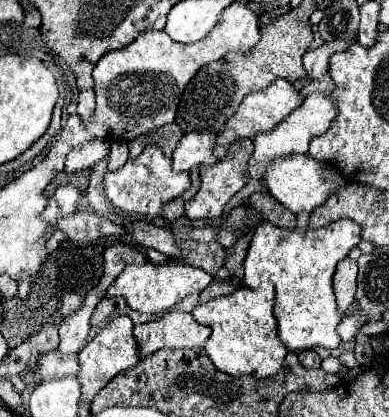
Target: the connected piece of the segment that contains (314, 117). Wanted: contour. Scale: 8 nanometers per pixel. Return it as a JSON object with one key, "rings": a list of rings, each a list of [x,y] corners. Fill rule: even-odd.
{"rings":[[[314,93],[314,95],[308,95],[304,99],[304,103],[294,109],[294,113],[290,117],[286,117],[286,121],[278,123],[278,127],[274,127],[272,131],[264,131],[264,133],[256,133],[252,143],[254,143],[254,151],[250,155],[250,161],[248,161],[248,179],[262,179],[262,175],[266,173],[266,169],[276,161],[276,159],[284,159],[288,155],[294,155],[294,153],[308,153],[308,145],[314,137],[322,135],[328,131],[332,119],[336,117],[338,109],[334,107],[334,101],[322,93]]]}

